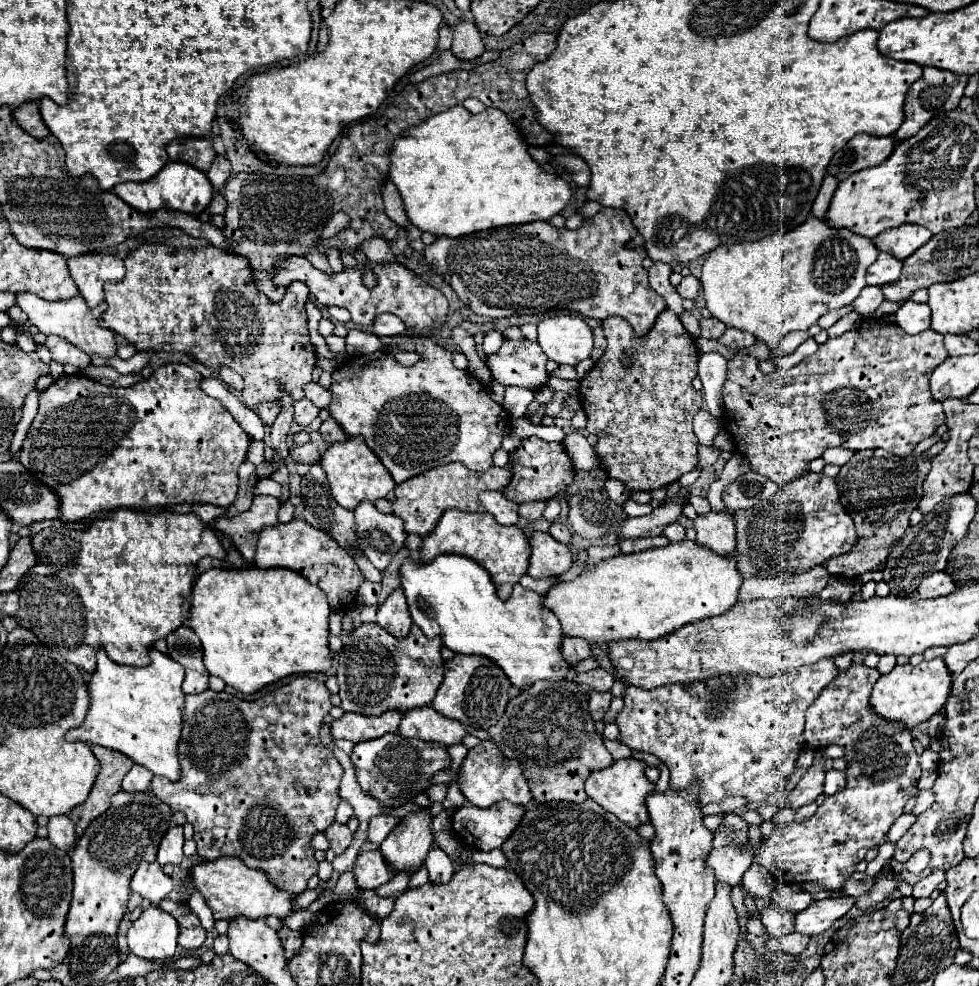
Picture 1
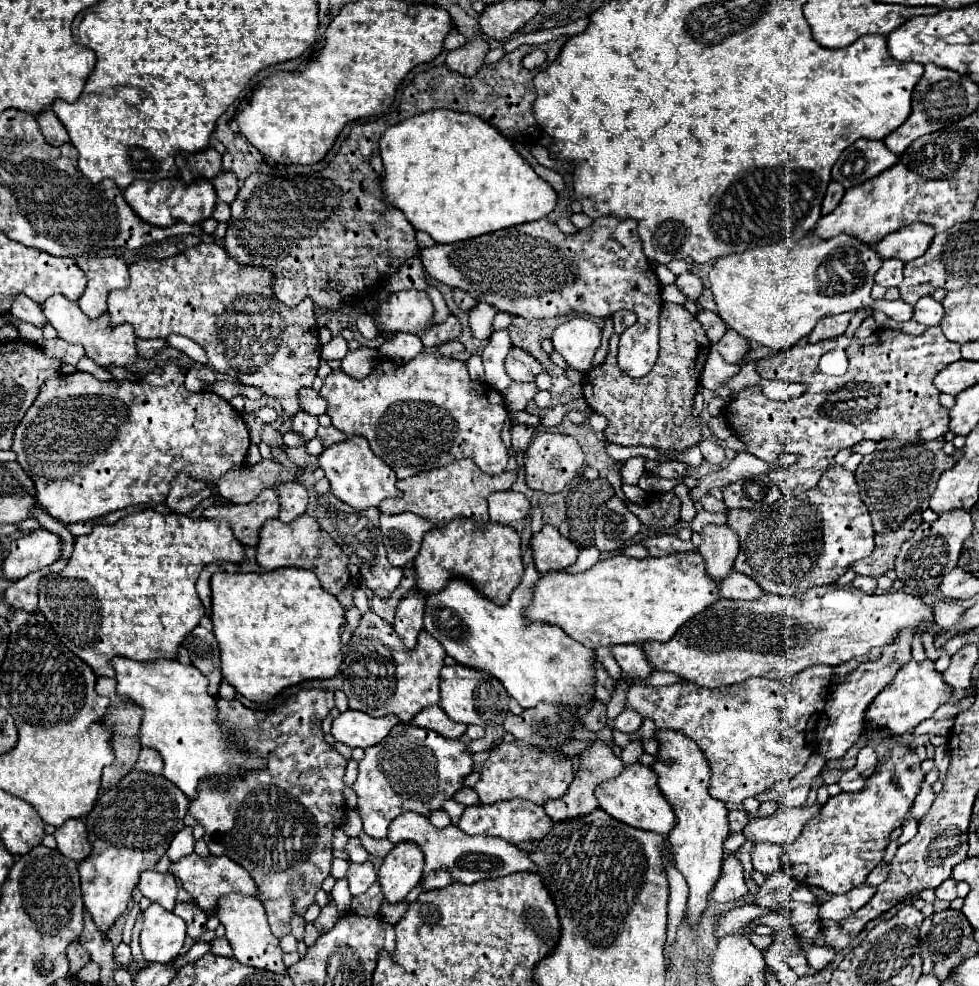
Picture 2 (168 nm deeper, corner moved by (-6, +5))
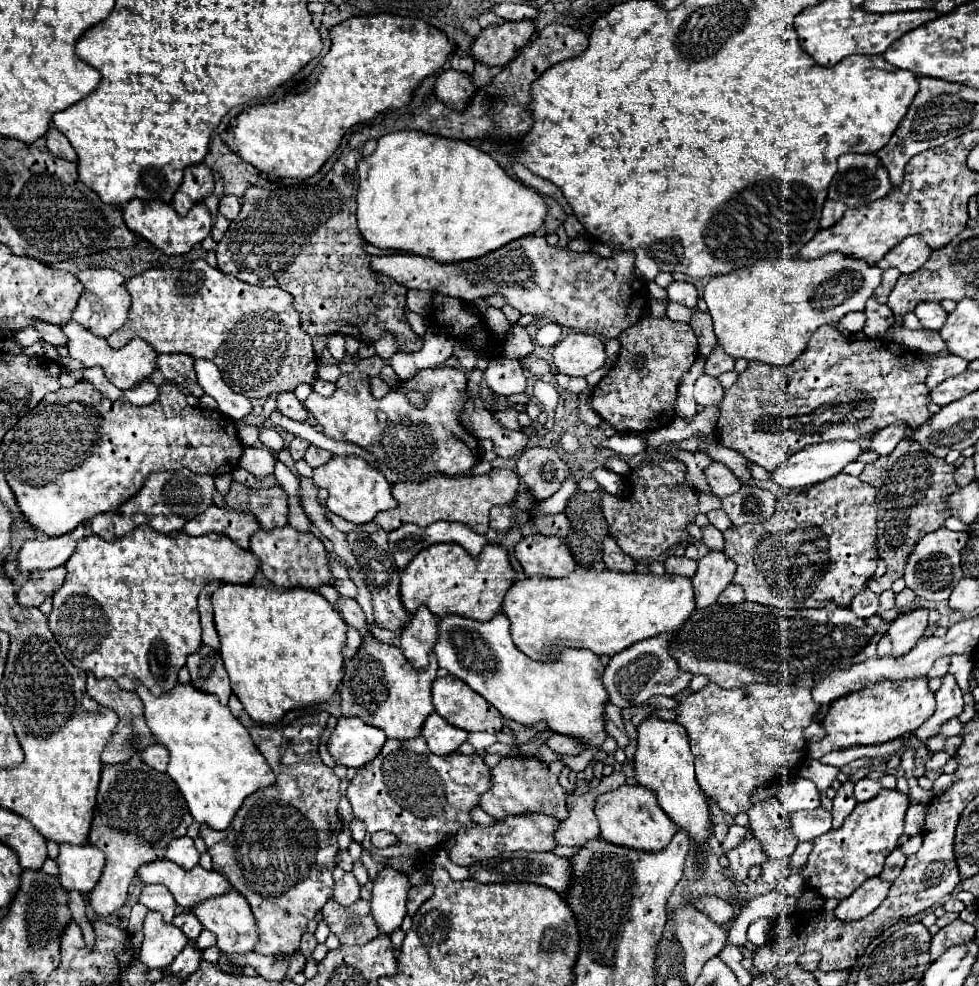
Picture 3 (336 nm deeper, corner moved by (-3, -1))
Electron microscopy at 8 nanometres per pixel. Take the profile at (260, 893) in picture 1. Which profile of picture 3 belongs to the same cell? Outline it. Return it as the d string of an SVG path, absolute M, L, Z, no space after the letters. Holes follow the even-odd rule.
M167 858L145 864L137 872L137 878L145 884L165 884L175 896L177 904L187 910L193 910L199 902L207 898L223 896L231 890L231 884L227 882L227 878L223 878L223 874L215 870L205 870L199 864L191 870L183 870Z

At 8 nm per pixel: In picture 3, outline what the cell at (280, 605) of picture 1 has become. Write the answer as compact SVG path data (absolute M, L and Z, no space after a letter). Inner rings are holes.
M221 584L211 602L233 694L253 720L277 722L283 712L325 702L337 692L343 678L347 624L319 592Z

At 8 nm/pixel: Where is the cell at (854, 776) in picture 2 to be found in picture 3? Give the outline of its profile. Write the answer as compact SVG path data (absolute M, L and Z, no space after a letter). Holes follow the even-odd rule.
M861 778L861 780L855 782L855 792L853 792L853 796L855 796L857 802L867 802L867 800L871 800L873 796L877 796L879 790L881 790L881 784L879 784L877 780Z

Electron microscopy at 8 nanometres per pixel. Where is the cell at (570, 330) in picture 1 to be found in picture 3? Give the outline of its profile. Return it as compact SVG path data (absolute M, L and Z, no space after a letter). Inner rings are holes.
M567 334L553 350L553 364L569 376L587 376L605 364L605 346L593 334Z

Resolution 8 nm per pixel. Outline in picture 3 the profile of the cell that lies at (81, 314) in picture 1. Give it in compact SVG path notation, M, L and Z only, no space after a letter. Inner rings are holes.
M75 320L67 322L61 326L61 330L65 332L67 336L67 350L69 350L69 356L83 362L85 366L101 366L105 376L121 390L127 390L131 388L133 384L145 380L147 376L153 374L153 370L157 368L155 366L155 350L151 346L147 346L147 342L143 342L141 338L133 338L131 342L127 342L123 348L115 350L107 344L105 338L99 338L95 334L91 334L87 328L79 326Z

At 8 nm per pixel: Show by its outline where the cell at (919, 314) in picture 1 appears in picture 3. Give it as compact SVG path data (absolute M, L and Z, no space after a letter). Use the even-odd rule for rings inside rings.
M921 302L915 308L915 314L917 314L921 326L929 328L929 330L939 330L947 318L947 312L937 302Z

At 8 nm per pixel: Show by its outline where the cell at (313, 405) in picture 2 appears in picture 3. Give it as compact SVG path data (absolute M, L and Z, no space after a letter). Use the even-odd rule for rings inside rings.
M293 392L277 396L277 412L281 412L283 416L287 416L291 420L307 422L307 408L303 406L303 402L297 400L297 396Z

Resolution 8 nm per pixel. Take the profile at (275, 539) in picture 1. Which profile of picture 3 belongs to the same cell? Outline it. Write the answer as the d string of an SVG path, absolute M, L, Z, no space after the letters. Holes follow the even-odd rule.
M293 526L273 528L273 530L257 530L251 536L251 548L249 548L259 560L261 560L261 572L267 580L271 580L279 588L319 588L323 584L329 584L331 580L331 566L329 566L329 552L315 534L311 532L299 532Z

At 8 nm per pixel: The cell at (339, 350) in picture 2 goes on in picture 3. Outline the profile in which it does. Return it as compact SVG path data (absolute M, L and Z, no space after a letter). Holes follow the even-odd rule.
M329 334L327 348L337 362L343 362L343 358L345 358L345 336L343 334Z

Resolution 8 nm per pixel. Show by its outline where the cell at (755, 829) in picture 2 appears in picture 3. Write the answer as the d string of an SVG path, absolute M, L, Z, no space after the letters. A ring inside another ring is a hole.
M823 808L801 810L801 812L791 814L789 822L791 822L791 830L797 842L809 842L825 834L827 830L831 830L831 812Z

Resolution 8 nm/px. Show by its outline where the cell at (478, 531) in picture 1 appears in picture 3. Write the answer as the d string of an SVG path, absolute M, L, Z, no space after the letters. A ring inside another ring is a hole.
M441 542L421 550L407 568L401 570L401 600L411 614L425 604L435 616L461 614L473 620L491 620L501 612L503 598L513 586L513 580L515 570L505 546L487 544L477 556L473 556L463 552L455 542Z

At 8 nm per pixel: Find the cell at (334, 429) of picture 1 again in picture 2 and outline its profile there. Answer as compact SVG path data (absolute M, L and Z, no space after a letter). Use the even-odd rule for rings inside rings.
M320 426L316 436L320 438L320 442L322 442L322 446L324 446L324 448L328 448L328 446L332 446L332 444L338 444L338 442L348 440L348 436L346 436L344 432L340 432L340 430L332 428L332 426L328 426L328 428L322 428L322 426Z

